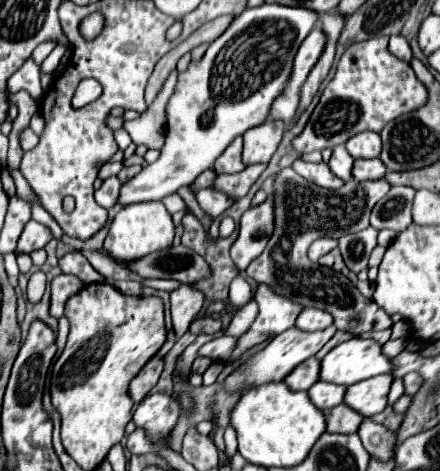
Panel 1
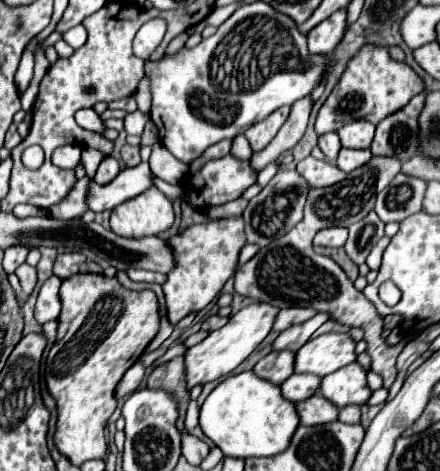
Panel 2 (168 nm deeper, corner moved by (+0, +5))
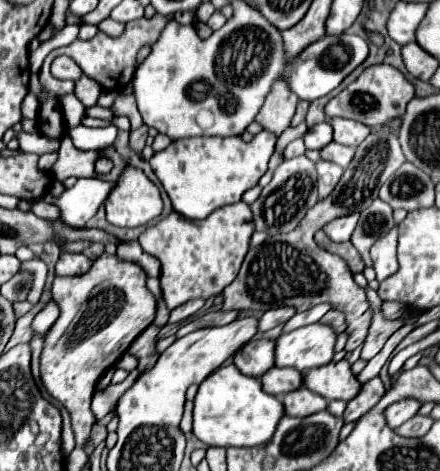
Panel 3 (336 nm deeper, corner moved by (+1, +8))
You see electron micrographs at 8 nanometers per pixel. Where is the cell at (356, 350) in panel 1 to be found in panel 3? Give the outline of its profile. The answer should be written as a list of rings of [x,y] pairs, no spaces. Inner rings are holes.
[[[322,322],[292,330],[276,340],[274,366],[290,366],[300,372],[324,366],[334,356],[334,342],[334,330]]]

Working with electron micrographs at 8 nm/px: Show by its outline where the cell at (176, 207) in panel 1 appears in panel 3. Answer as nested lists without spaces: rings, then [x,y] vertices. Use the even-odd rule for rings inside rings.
[[[66,136],[62,138],[60,150],[58,150],[58,160],[50,168],[50,176],[54,180],[66,180],[70,176],[82,178],[82,176],[96,176],[95,162],[98,158],[96,150],[78,150],[74,148],[72,140]]]

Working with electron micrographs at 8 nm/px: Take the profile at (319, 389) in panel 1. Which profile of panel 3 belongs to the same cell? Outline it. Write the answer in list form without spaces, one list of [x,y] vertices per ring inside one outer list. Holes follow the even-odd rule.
[[[272,368],[262,378],[262,390],[272,396],[284,396],[302,386],[302,374],[296,368]]]

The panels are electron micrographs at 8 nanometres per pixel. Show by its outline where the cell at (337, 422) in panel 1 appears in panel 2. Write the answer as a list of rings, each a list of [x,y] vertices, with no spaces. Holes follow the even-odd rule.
[[[321,393],[299,401],[297,411],[301,415],[301,425],[325,425],[339,419],[339,407],[333,407]]]

